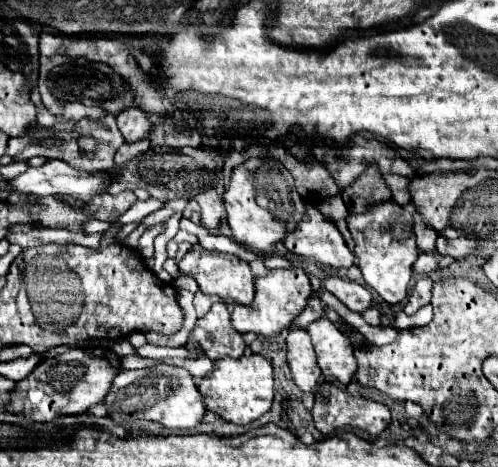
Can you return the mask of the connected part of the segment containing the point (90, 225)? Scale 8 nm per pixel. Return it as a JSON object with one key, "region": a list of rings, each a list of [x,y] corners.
{"region":[[[97,219],[88,220],[83,224],[84,234],[104,233],[110,227],[110,224]]]}

